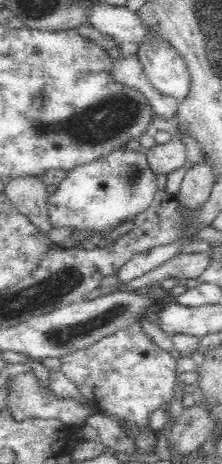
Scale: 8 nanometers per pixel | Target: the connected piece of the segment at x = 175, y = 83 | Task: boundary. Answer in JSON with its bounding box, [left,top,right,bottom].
[136,33,191,102]

